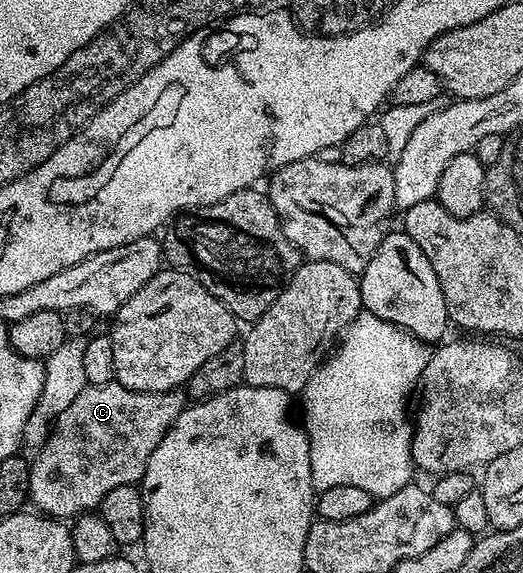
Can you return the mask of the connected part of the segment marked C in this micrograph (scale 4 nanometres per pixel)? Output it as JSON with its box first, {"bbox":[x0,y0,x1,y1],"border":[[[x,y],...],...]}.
{"bbox":[29,380,186,519],"border":[[[112,380],[106,385],[94,386],[89,384],[84,387],[82,393],[78,395],[71,403],[69,408],[64,409],[54,425],[53,431],[49,434],[45,443],[41,444],[41,447],[37,450],[38,455],[31,460],[31,466],[29,471],[29,500],[31,504],[34,503],[35,507],[41,514],[48,516],[49,518],[59,519],[72,519],[82,514],[91,512],[96,508],[99,508],[101,501],[106,497],[107,493],[114,488],[118,488],[120,485],[136,485],[140,480],[144,478],[146,465],[149,464],[150,454],[154,453],[154,449],[161,444],[162,438],[172,428],[174,421],[177,420],[181,412],[186,405],[185,394],[181,390],[174,391],[140,391],[126,389],[121,383],[117,383],[116,380]]]}

